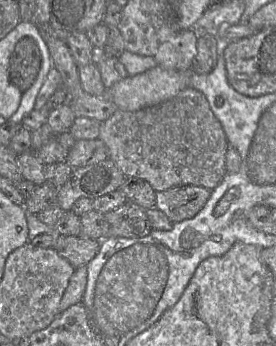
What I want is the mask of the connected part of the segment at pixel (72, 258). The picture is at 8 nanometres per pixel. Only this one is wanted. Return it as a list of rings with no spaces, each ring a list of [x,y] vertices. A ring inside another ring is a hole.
[[[55,236],[54,249],[75,269],[86,266],[98,253],[99,240],[83,236]]]

